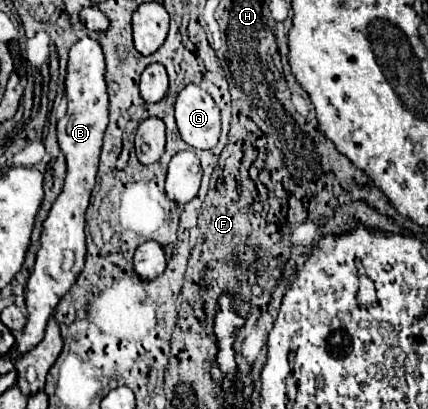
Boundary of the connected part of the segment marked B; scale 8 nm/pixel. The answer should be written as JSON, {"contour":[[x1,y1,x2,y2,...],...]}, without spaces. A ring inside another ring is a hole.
{"contour":[[81,37,69,51,69,65,65,77,65,97,67,113,57,123,59,147,67,161,67,175,59,197,55,199,47,219,43,221,43,231,39,239,39,251,35,267,27,283,27,325,19,337,19,355,33,349,45,333,45,325,53,315,59,299,71,289,77,275,85,265,85,211,89,205,89,195,95,185,99,153,103,145,103,133,107,129,107,85,105,85,105,57,101,45,91,37],[73,251,75,263,69,271,61,269,63,253]]}

